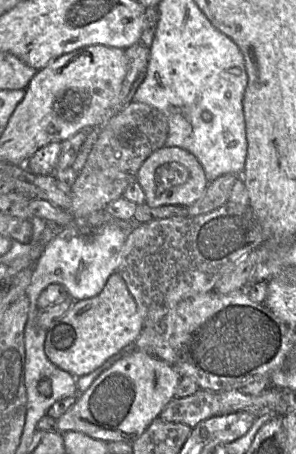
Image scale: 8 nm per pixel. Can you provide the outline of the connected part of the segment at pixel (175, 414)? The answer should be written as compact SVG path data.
M200 389L187 397L174 397L160 417L168 422L183 423L192 428L201 422L222 415L218 392Z

